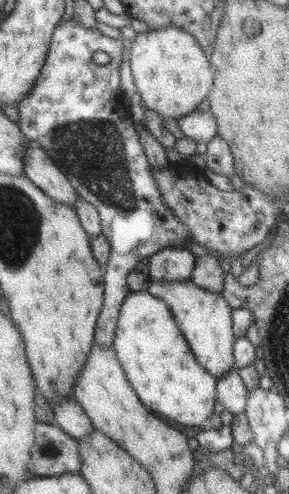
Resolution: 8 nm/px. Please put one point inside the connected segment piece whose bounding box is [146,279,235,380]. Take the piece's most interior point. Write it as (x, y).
(205, 320)

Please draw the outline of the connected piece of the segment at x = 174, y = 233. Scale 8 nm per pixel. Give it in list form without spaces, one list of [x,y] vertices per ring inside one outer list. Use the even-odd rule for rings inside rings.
[[[59,21],[53,28],[49,48],[33,87],[25,98],[16,104],[19,112],[17,126],[25,136],[39,143],[39,147],[49,155],[55,166],[61,170],[81,199],[95,207],[99,215],[101,234],[109,244],[109,258],[103,267],[102,306],[94,328],[93,343],[111,346],[115,325],[123,299],[130,293],[126,277],[141,258],[151,257],[155,252],[171,246],[184,248],[183,239],[190,238],[185,228],[170,214],[163,204],[161,192],[151,176],[151,169],[133,126],[128,104],[119,87],[119,66],[124,46],[122,39],[105,36],[95,28],[83,28],[75,21]],[[93,52],[105,52],[110,60],[105,65],[93,63]]]

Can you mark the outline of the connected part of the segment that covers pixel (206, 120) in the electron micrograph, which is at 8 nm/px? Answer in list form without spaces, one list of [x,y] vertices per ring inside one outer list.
[[[195,109],[174,119],[183,136],[196,143],[207,144],[216,135],[216,120],[209,110],[200,111]]]

